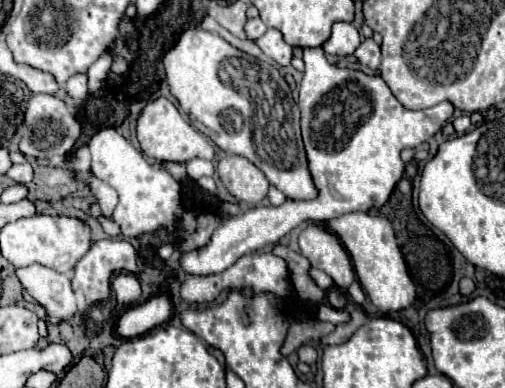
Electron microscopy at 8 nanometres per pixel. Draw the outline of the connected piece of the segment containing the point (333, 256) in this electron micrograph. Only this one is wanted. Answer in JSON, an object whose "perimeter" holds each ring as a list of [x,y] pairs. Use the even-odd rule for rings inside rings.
{"perimeter":[[[310,224],[302,230],[298,242],[302,256],[310,262],[310,266],[324,270],[338,288],[346,290],[352,282],[356,282],[346,250],[324,226]]]}

